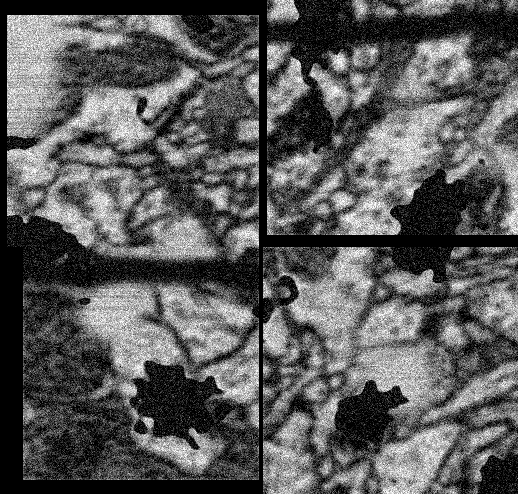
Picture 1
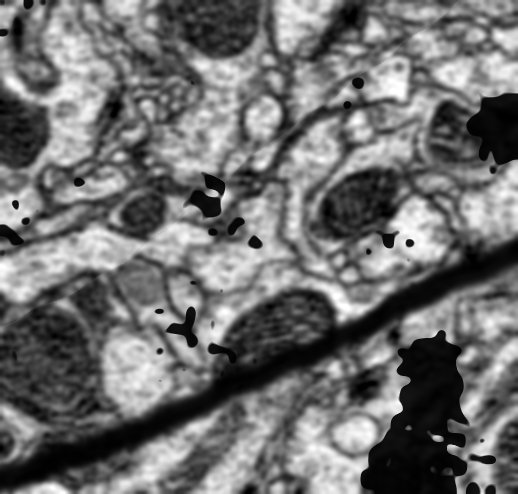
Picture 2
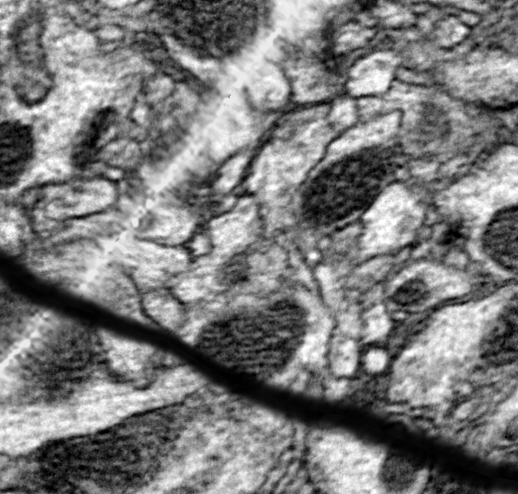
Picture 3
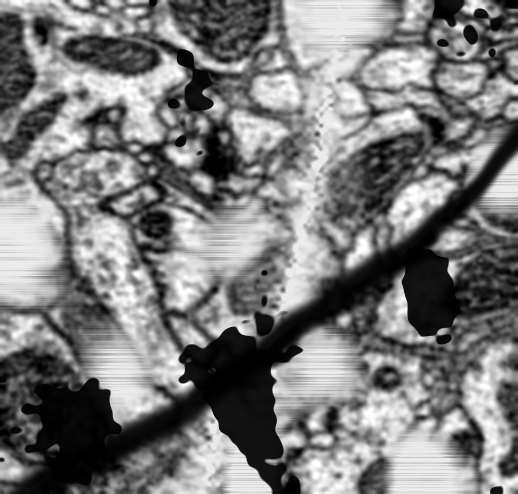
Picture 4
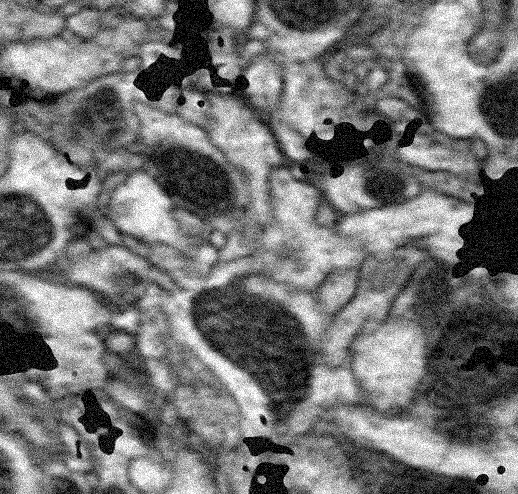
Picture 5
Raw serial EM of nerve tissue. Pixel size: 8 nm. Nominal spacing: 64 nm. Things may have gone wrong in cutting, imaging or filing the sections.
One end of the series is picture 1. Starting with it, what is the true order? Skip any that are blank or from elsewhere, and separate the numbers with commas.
1, 4, 3, 5, 2

